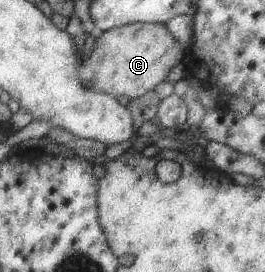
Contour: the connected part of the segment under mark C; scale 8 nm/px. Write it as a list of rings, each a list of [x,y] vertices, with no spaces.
[[[129,23],[104,30],[94,40],[93,50],[86,60],[91,71],[90,87],[113,97],[135,99],[167,80],[171,68],[181,61],[185,50],[173,38],[163,23]]]

